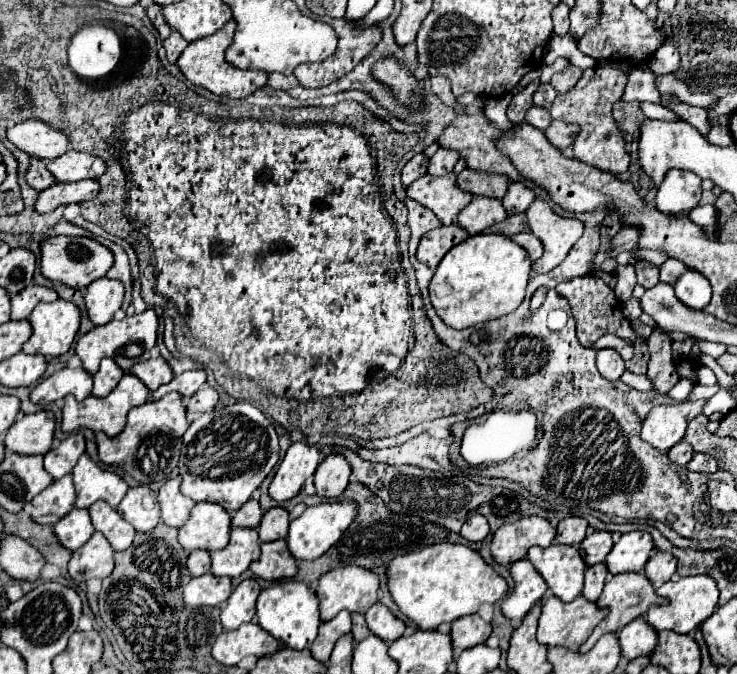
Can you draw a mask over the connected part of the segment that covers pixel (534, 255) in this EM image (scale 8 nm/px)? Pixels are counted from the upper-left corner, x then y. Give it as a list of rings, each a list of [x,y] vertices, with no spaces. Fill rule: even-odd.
[[[531,232],[515,234],[515,236],[511,236],[511,240],[515,240],[517,244],[521,244],[521,246],[527,250],[527,254],[529,254],[529,258],[531,258],[533,262],[539,260],[539,256],[543,254],[543,242],[541,242],[537,236],[533,236]]]

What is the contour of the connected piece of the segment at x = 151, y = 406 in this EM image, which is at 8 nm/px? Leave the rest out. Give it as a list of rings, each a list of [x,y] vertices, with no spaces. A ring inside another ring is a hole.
[[[179,392],[165,394],[161,400],[147,400],[141,406],[129,410],[127,426],[117,436],[107,436],[105,432],[97,434],[99,458],[103,464],[121,466],[129,476],[141,484],[159,482],[169,478],[173,468],[179,464],[179,454],[183,448],[183,434],[189,428],[187,406]]]

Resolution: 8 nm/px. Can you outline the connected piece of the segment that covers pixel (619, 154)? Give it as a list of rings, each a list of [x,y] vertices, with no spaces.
[[[595,66],[583,72],[579,82],[565,94],[559,94],[551,104],[551,116],[553,120],[571,122],[577,124],[581,130],[573,142],[575,158],[581,162],[595,166],[605,172],[623,174],[629,168],[629,154],[625,150],[625,138],[623,132],[613,118],[613,104],[623,96],[627,84],[627,76],[613,66]]]

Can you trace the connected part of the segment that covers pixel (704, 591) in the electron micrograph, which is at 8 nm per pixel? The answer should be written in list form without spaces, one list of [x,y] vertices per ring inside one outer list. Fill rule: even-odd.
[[[709,574],[681,576],[679,580],[669,580],[663,586],[659,586],[657,592],[659,592],[659,596],[669,598],[669,604],[651,606],[645,616],[647,622],[653,624],[657,630],[675,630],[681,634],[689,634],[693,628],[697,628],[701,622],[705,622],[715,612],[717,598],[719,598],[717,582]]]

